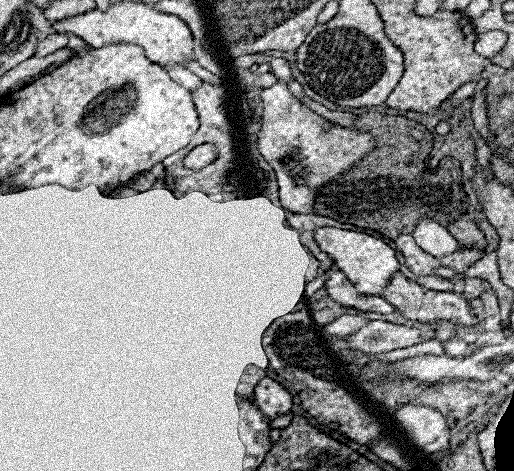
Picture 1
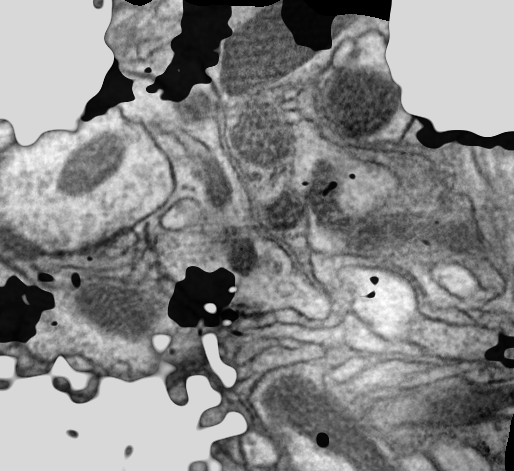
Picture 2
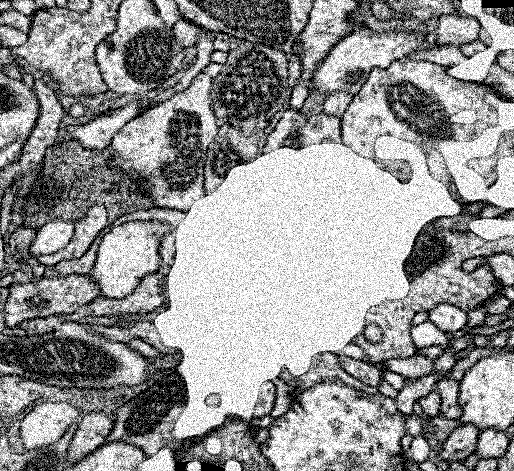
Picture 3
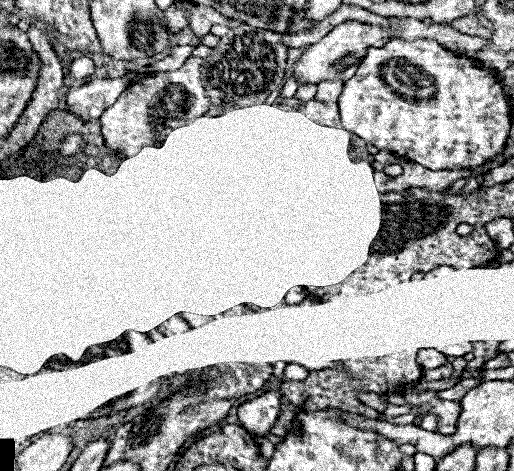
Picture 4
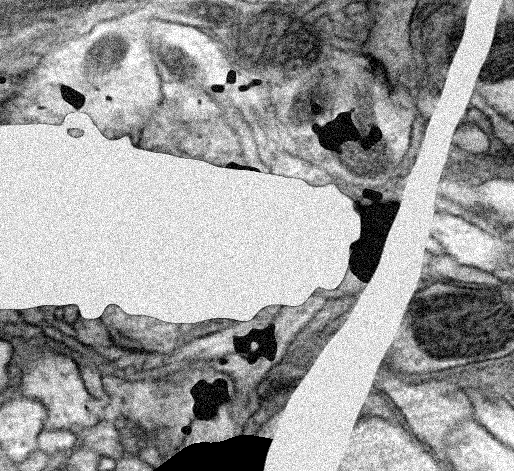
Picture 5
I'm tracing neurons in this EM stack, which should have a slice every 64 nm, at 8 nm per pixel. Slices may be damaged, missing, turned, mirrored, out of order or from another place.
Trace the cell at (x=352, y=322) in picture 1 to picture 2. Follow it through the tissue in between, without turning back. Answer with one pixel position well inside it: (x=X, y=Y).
(x=352, y=367)

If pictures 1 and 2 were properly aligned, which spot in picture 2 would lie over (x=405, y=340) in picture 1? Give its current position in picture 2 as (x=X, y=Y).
(x=428, y=376)

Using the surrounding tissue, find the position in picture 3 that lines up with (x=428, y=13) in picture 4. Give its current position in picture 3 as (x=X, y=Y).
(x=431, y=35)

